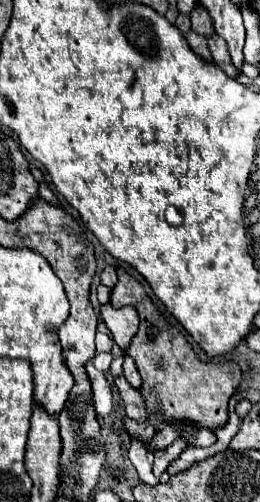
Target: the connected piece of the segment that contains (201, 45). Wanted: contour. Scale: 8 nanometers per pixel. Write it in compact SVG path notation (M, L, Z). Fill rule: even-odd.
M189 30L189 32L185 34L185 38L187 38L189 46L191 46L191 48L201 56L201 58L205 58L205 60L213 60L213 58L211 58L211 52L209 52L207 38L205 38L205 36L201 36L201 34L197 34L197 32Z

